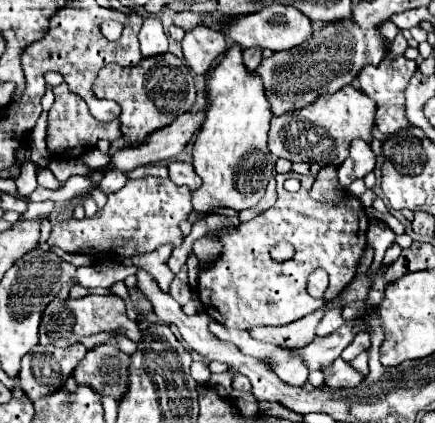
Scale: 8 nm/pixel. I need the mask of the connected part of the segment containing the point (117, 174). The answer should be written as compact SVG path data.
M201 109L199 113L183 113L183 115L179 115L171 125L167 125L165 129L153 131L153 133L149 135L149 139L145 139L143 143L139 143L139 145L127 145L127 147L123 147L123 149L119 149L117 153L111 155L107 167L101 171L101 179L97 181L97 187L99 187L105 195L109 195L109 193L121 189L121 187L127 183L129 171L137 169L137 167L141 167L141 165L151 165L151 163L165 161L165 159L169 159L169 157L175 157L175 155L191 141L193 133L201 129L201 123L203 123L203 109Z

